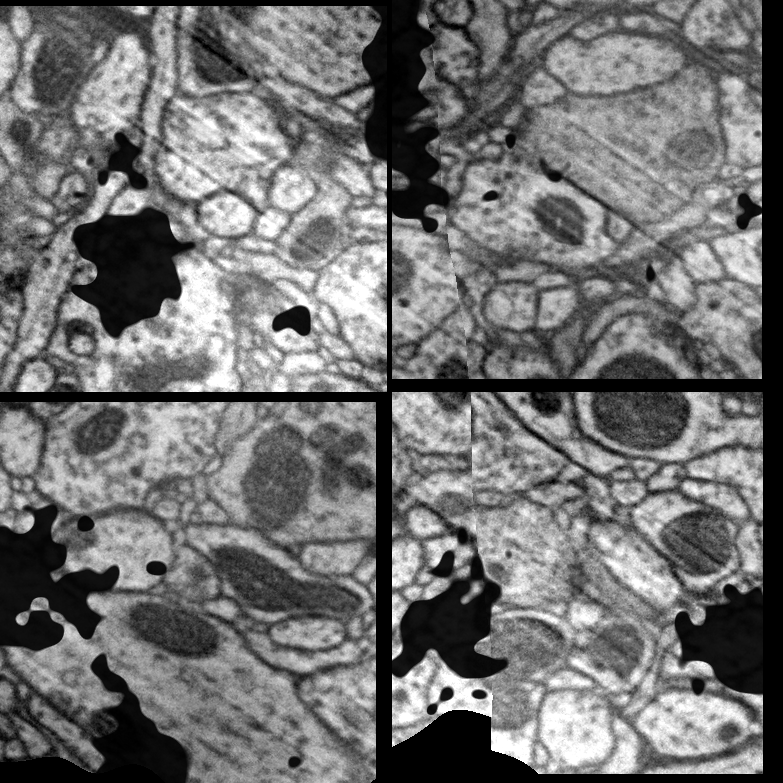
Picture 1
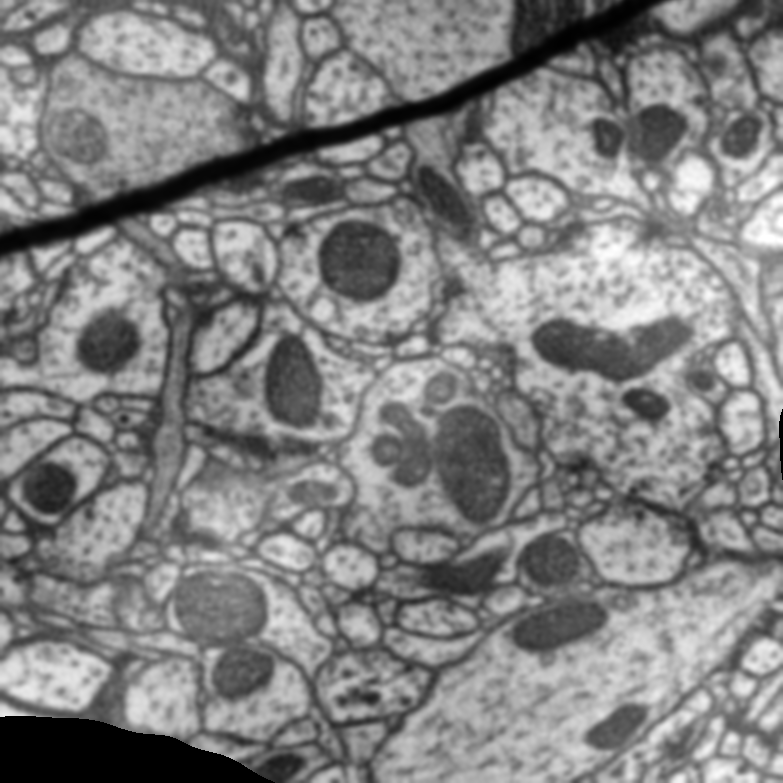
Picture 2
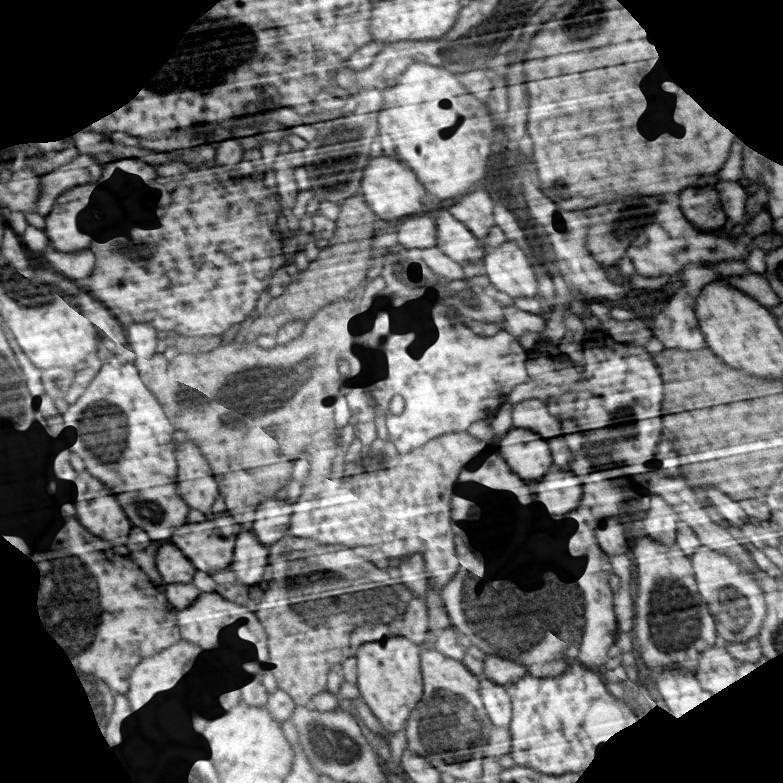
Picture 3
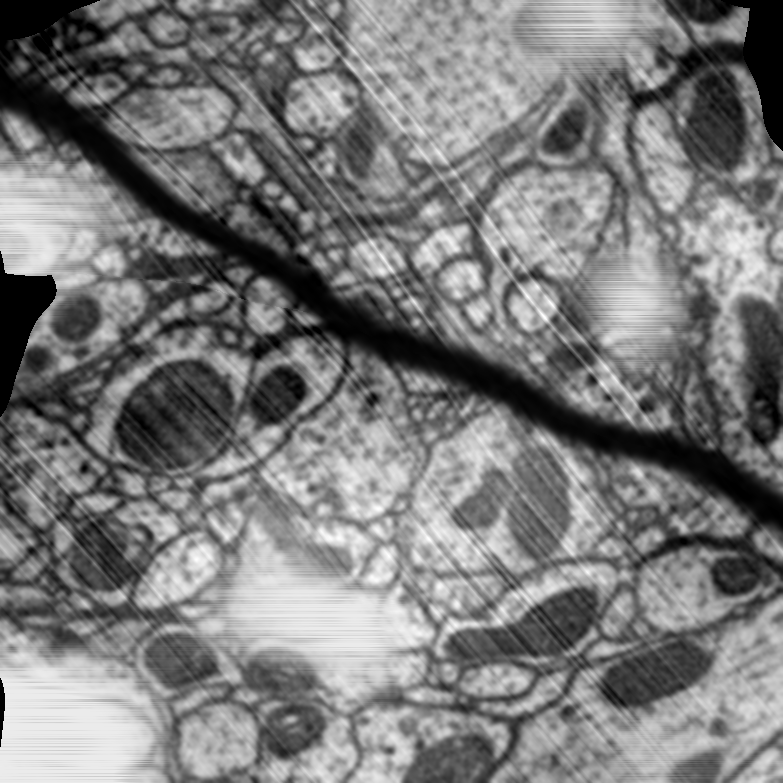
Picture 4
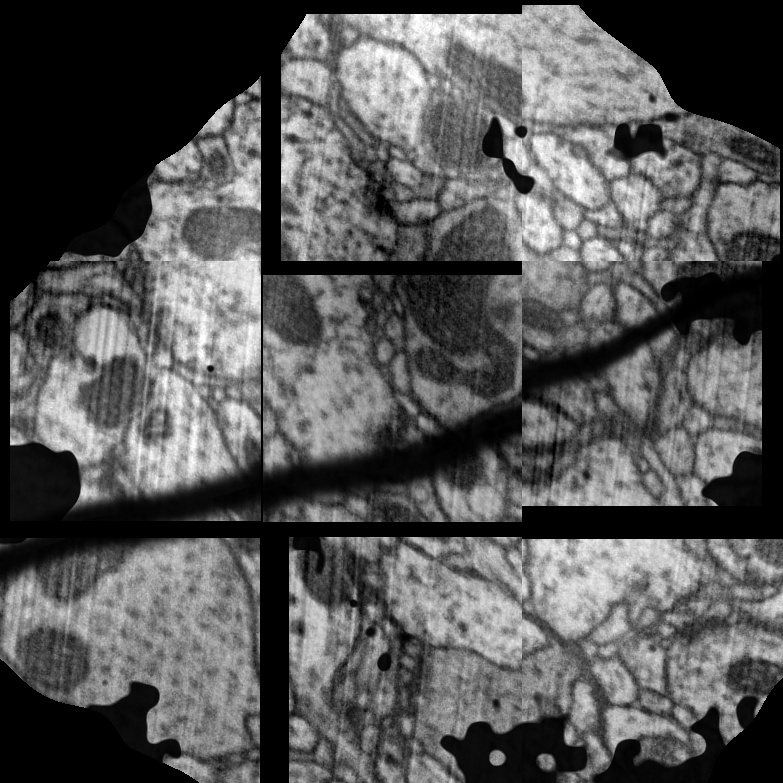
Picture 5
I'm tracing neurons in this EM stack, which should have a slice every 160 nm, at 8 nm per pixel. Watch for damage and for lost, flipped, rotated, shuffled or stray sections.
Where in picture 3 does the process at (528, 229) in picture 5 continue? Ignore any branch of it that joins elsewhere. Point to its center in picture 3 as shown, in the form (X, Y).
(196, 485)

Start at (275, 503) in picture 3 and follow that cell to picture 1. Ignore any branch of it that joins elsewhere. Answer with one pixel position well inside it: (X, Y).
(421, 523)

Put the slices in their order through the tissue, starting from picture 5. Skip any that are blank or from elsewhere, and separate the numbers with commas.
5, 2, 1, 4, 3

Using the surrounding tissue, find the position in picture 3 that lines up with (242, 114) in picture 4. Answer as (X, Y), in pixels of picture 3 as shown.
(706, 299)

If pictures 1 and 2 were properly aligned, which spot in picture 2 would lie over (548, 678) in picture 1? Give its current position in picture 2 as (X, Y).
(196, 633)

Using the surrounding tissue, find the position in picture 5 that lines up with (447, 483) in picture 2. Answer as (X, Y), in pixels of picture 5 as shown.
(479, 281)

